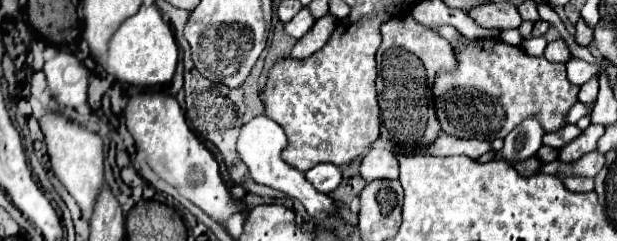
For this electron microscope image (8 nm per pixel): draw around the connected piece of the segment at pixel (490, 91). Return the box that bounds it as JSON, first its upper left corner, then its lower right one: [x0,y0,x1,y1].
[433,38,579,142]

